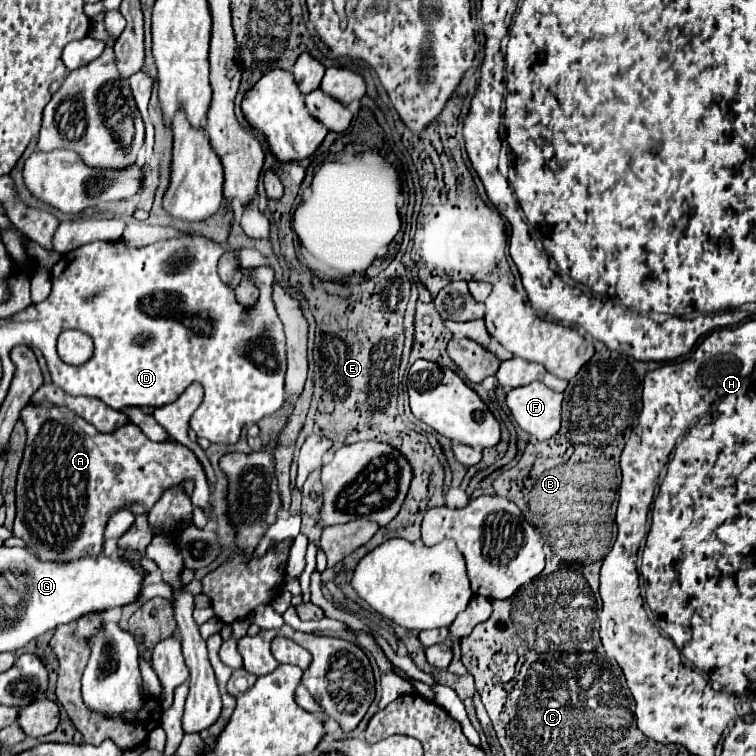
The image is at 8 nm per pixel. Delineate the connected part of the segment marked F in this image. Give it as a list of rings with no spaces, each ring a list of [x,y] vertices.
[[[541,381],[511,389],[507,393],[507,407],[515,421],[539,441],[551,439],[561,427],[563,393],[545,387]]]

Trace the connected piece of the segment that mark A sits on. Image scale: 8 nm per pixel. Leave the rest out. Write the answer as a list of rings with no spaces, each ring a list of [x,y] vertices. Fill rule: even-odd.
[[[27,403],[21,409],[21,421],[27,427],[27,447],[17,477],[17,517],[13,535],[27,541],[27,549],[47,561],[71,561],[85,555],[99,555],[103,549],[103,531],[113,513],[129,509],[133,515],[147,513],[161,493],[177,483],[195,479],[191,501],[195,507],[211,511],[209,483],[197,457],[181,443],[153,443],[133,425],[101,433],[89,421],[69,409],[51,403]]]

